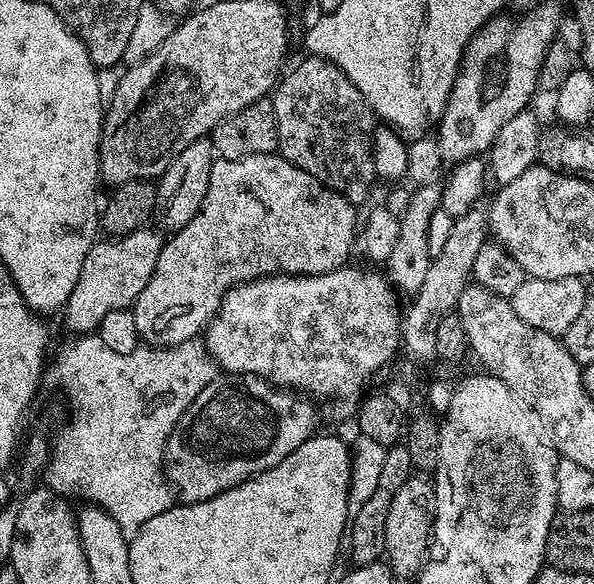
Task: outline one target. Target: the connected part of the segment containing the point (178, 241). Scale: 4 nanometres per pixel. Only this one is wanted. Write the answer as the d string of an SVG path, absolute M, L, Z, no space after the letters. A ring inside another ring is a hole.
M268 152L267 154L255 154L254 156L239 158L238 160L223 160L220 158L214 159L213 165L211 166L209 181L207 182L207 194L203 198L203 206L199 206L199 210L195 214L195 218L191 218L191 222L187 222L187 226L176 229L176 231L174 231L172 235L170 235L173 237L171 237L170 240L168 237L168 239L166 239L164 243L162 243L161 253L159 254L159 262L155 262L155 270L151 270L151 279L147 281L147 286L143 286L143 290L139 294L139 298L133 303L131 311L133 313L133 317L135 318L135 330L139 330L141 339L146 345L152 346L154 348L176 348L177 345L182 344L183 342L187 342L188 340L200 337L202 333L204 333L205 329L208 328L214 316L216 316L217 311L221 309L221 299L225 297L227 293L229 293L230 288L234 288L237 284L246 284L246 282L249 280L259 280L263 276L272 276L274 274L284 274L287 276L322 276L322 274L324 274L325 272L330 272L331 270L342 267L342 265L344 265L346 261L348 261L345 259L348 258L349 251L352 250L353 244L355 248L355 241L359 236L359 216L357 220L357 212L358 209L349 199L346 198L346 196L340 196L338 192L336 192L335 190L331 190L326 184L321 184L311 174L307 174L307 170L299 170L297 166L284 160L284 158L280 156L280 154Z

